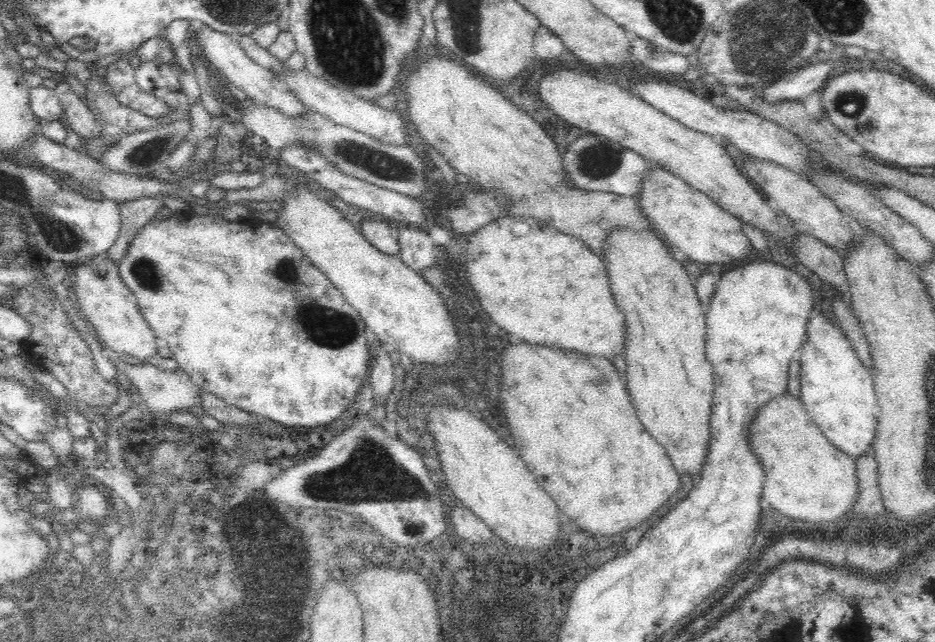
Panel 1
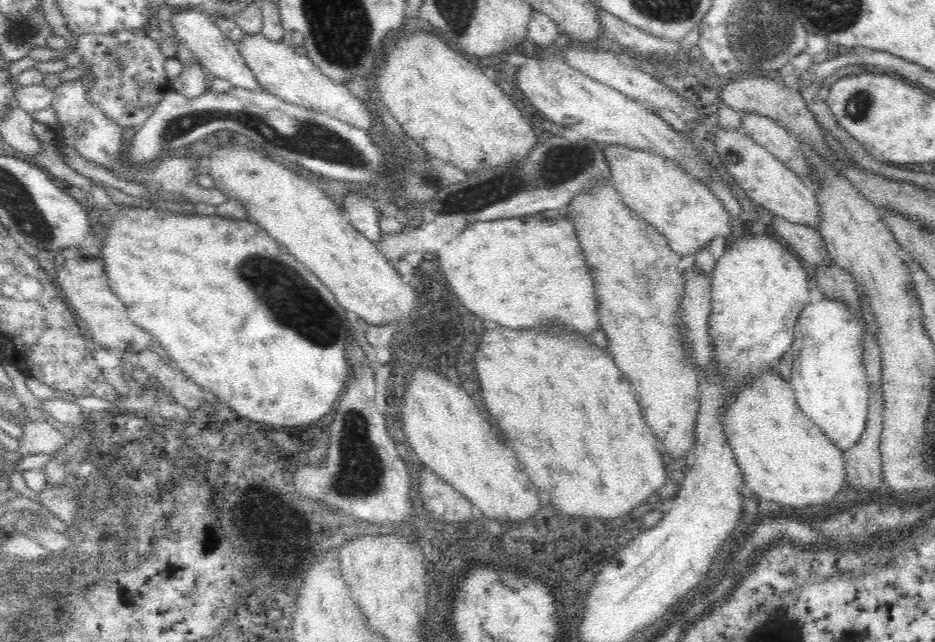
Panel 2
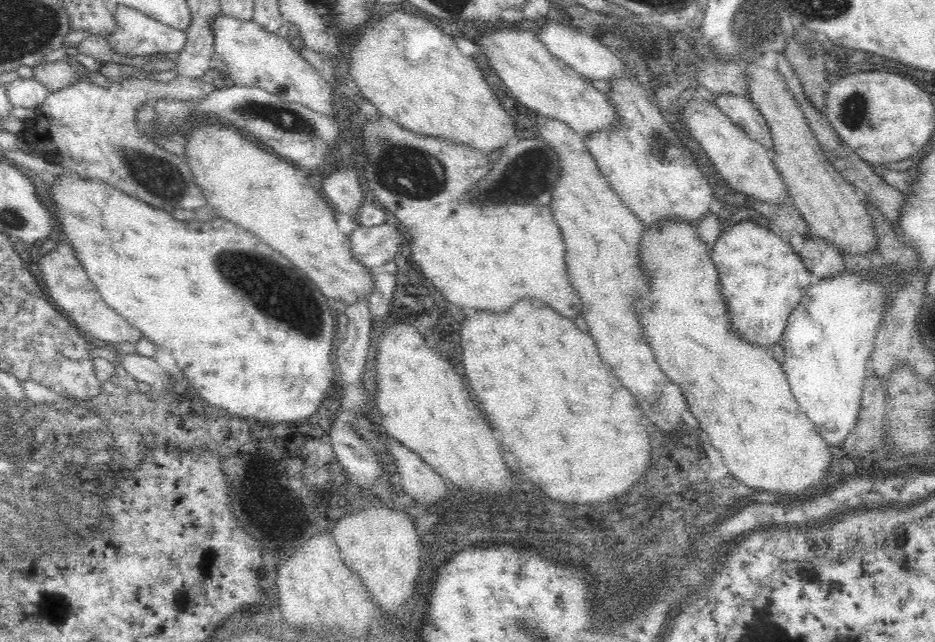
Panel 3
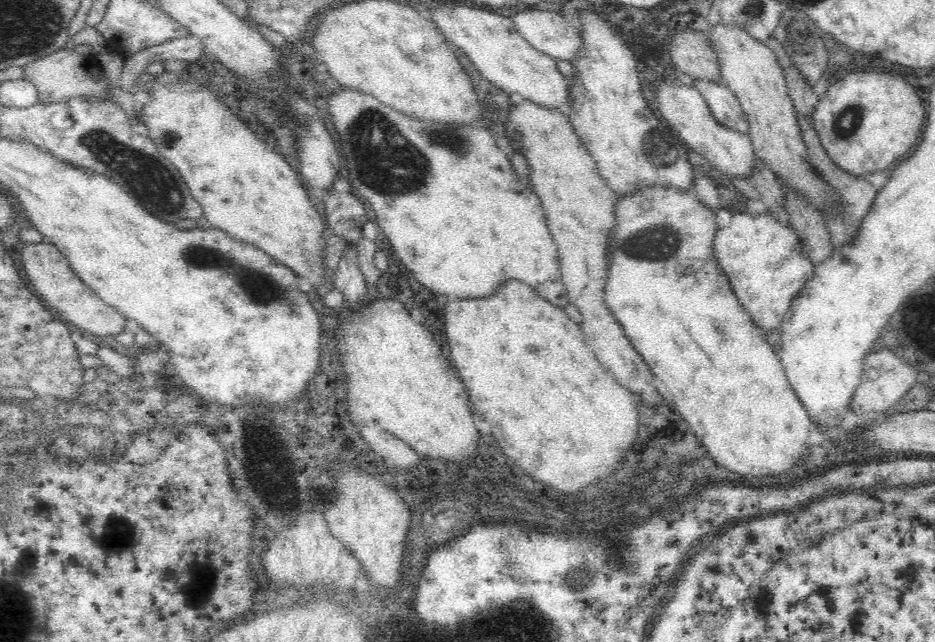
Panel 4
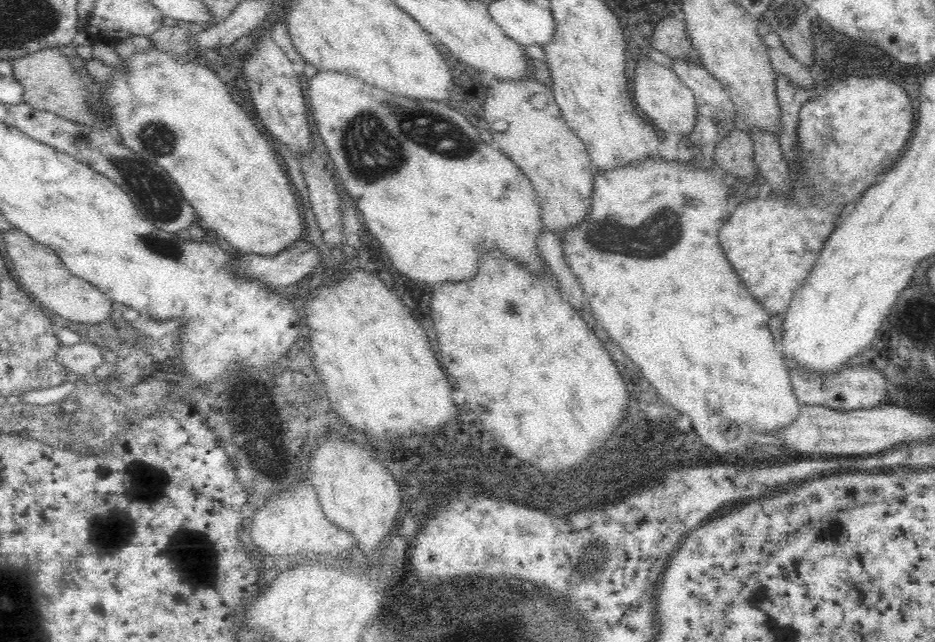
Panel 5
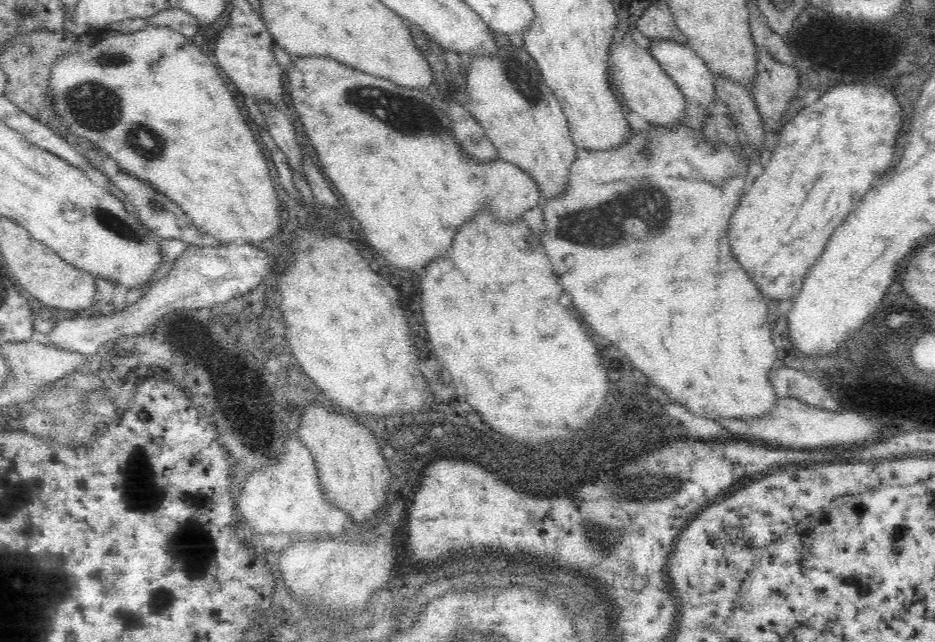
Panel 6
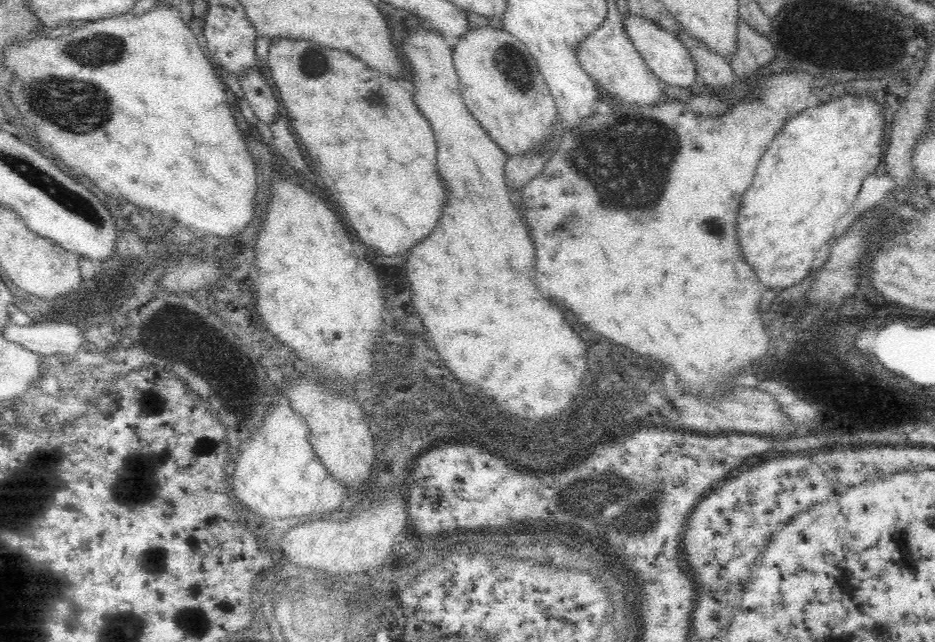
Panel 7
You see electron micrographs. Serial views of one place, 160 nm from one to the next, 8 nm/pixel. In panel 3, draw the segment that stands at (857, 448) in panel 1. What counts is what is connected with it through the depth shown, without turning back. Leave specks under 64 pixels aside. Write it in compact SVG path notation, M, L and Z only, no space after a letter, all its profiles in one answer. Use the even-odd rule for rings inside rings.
M848 270L841 272L838 276L832 277L831 279L821 280L815 284L810 284L806 291L805 298L800 302L800 306L798 306L790 316L788 324L786 325L785 336L781 340L781 345L785 352L784 361L781 363L781 367L785 372L795 401L798 403L800 410L802 410L803 413L806 413L809 421L815 426L815 429L820 432L822 438L826 440L830 448L834 448L836 451L842 447L843 442L848 438L850 431L856 426L856 421L858 420L861 409L862 391L867 379L868 368L871 366L869 356L874 346L876 328L878 328L878 324L880 324L882 314L885 310L884 303L882 302L886 300L886 297L884 297L884 293L882 292L884 292L884 279L882 279L882 277L879 279L870 279L868 275L862 275L860 277L860 275Z

